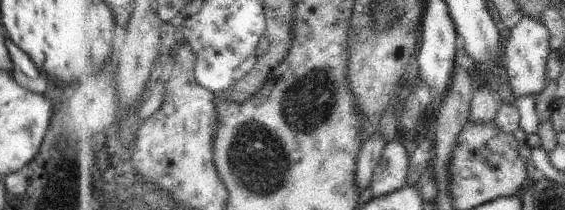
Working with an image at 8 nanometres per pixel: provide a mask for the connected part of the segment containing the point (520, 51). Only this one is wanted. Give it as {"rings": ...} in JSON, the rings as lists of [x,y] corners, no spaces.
{"rings":[[[523,16],[515,29],[512,30],[505,46],[507,72],[517,100],[525,95],[538,97],[545,89],[545,63],[547,63],[547,55],[549,55],[549,31],[547,31],[547,27],[537,18]]]}

